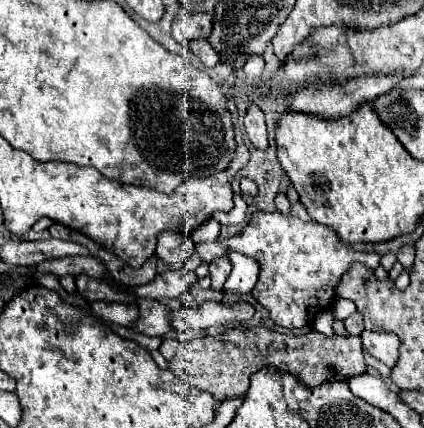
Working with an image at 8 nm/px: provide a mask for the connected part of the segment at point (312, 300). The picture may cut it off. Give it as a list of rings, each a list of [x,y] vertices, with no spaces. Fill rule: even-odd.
[[[254,212],[246,228],[228,242],[196,244],[196,254],[204,262],[226,256],[228,250],[236,250],[260,264],[260,278],[252,296],[270,312],[270,318],[284,328],[302,328],[310,320],[310,310],[330,306],[334,302],[334,288],[352,262],[362,262],[374,270],[382,258],[378,252],[358,252],[346,246],[328,226],[302,222],[298,216],[282,216],[280,212]]]

